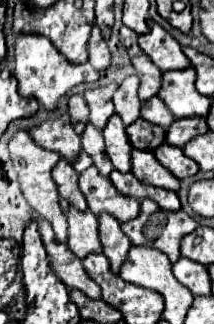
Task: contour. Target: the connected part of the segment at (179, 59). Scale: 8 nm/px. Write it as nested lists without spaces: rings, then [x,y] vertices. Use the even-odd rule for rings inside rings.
[[[157,23],[149,27],[149,33],[139,35],[139,47],[161,71],[187,69],[191,65],[179,43]]]

